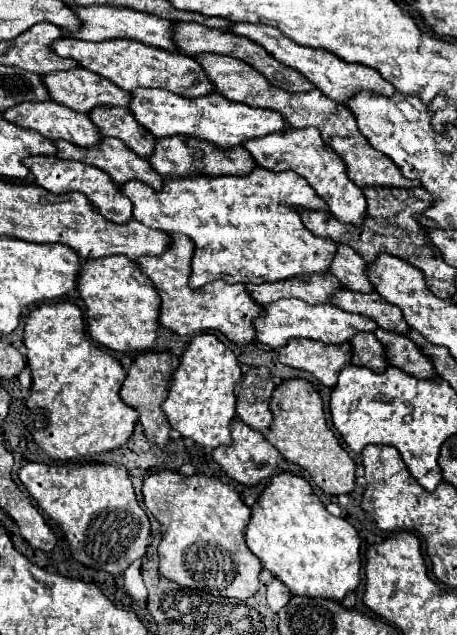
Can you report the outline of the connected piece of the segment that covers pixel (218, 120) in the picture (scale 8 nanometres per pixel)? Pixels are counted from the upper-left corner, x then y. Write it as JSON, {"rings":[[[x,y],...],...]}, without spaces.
{"rings":[[[134,89],[130,111],[136,115],[136,121],[140,121],[140,125],[144,125],[156,139],[186,135],[208,141],[220,149],[232,149],[248,139],[264,137],[270,133],[284,133],[288,129],[288,123],[280,113],[274,113],[272,109],[224,101],[220,93],[186,99],[168,89]]]}

